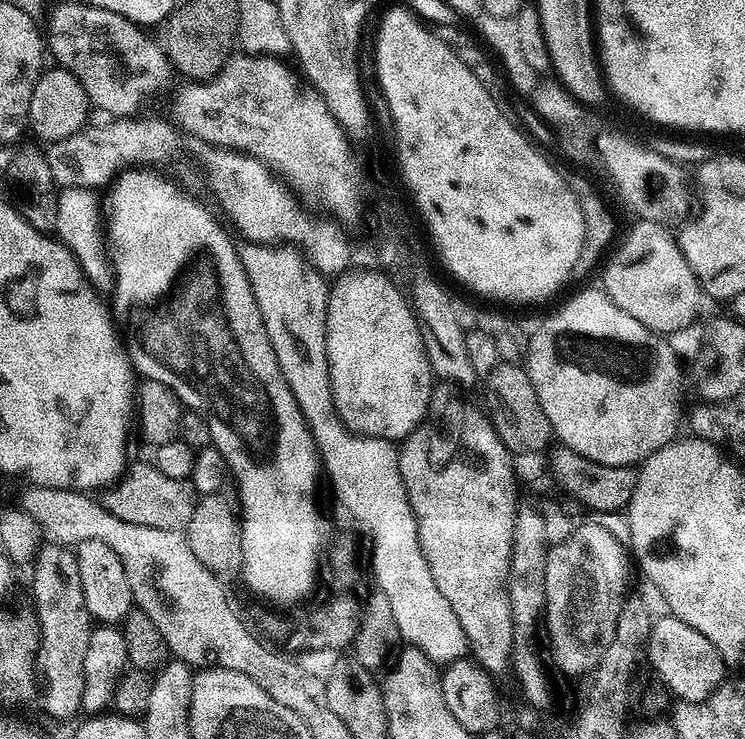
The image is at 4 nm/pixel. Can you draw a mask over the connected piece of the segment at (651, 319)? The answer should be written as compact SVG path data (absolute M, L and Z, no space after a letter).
M637 219L628 237L615 245L616 253L607 257L603 291L630 318L638 318L642 326L657 334L680 332L692 324L700 312L702 289L686 262L675 235L663 223Z

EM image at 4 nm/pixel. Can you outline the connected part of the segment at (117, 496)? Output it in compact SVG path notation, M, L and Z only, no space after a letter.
M129 463L123 475L103 489L102 503L110 514L114 514L114 518L120 518L122 522L132 522L134 526L152 526L154 530L178 532L190 522L190 514L194 514L198 499L190 485L188 480L166 478L166 474L162 474L155 463Z

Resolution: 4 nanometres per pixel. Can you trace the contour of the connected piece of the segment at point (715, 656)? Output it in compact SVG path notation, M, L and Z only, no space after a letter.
M671 614L657 615L652 622L648 647L646 649L647 663L652 663L652 668L657 672L659 683L663 684L677 701L689 704L700 704L707 700L726 679L726 665L724 659L714 650L710 638L702 638L694 626L686 626L678 617Z

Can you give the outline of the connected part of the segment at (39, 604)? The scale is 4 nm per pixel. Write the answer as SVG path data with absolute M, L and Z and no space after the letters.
M53 544L43 547L32 570L32 594L38 631L36 669L41 685L42 682L44 684L42 702L52 717L68 720L83 709L86 651L94 622L86 608L77 558L69 547Z

